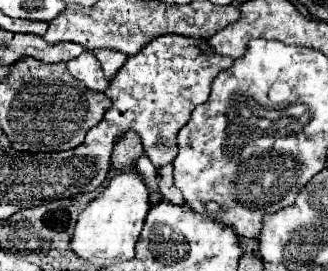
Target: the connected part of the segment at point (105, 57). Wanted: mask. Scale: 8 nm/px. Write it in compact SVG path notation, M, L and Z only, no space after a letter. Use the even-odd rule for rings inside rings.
M102 48L102 50L92 50L94 54L96 54L96 58L100 60L100 64L102 64L102 70L104 70L104 74L106 74L106 78L110 80L120 68L122 68L122 64L126 62L126 54L122 54L122 52L114 52L114 50L106 50L106 48Z

